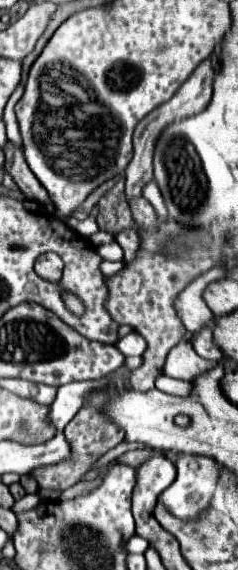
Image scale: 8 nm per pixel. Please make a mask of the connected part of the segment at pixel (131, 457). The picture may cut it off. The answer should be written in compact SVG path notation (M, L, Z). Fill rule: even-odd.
M139 449L139 451L129 451L125 455L119 457L119 463L125 463L125 465L131 465L131 467L137 467L139 463L143 463L149 455L153 455L153 451L147 451L147 449Z

